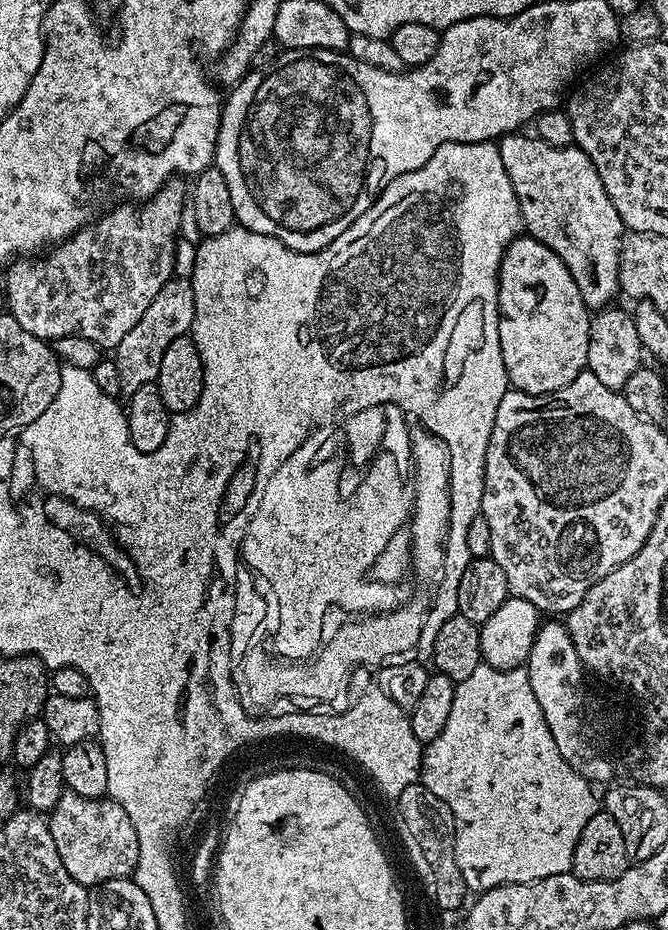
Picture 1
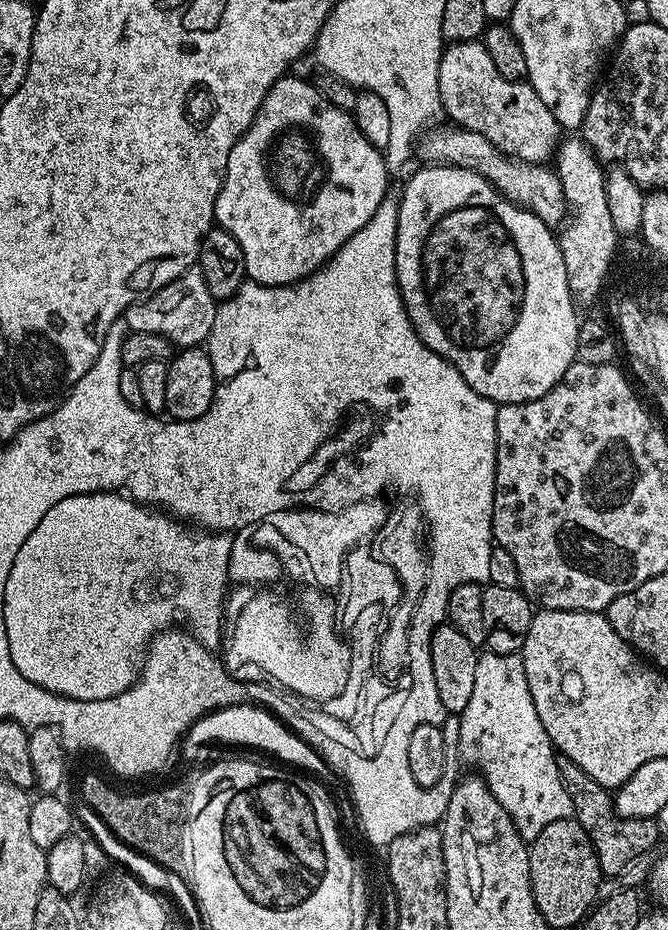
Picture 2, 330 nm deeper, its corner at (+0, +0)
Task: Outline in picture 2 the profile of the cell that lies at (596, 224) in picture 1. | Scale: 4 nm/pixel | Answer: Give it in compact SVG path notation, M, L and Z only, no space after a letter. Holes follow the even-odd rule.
M471 40L461 44L448 44L440 53L438 90L443 111L453 125L490 138L498 150L529 164L544 164L556 155L562 139L560 123L538 98L535 87L524 80L507 80L498 74L494 58L483 43Z

